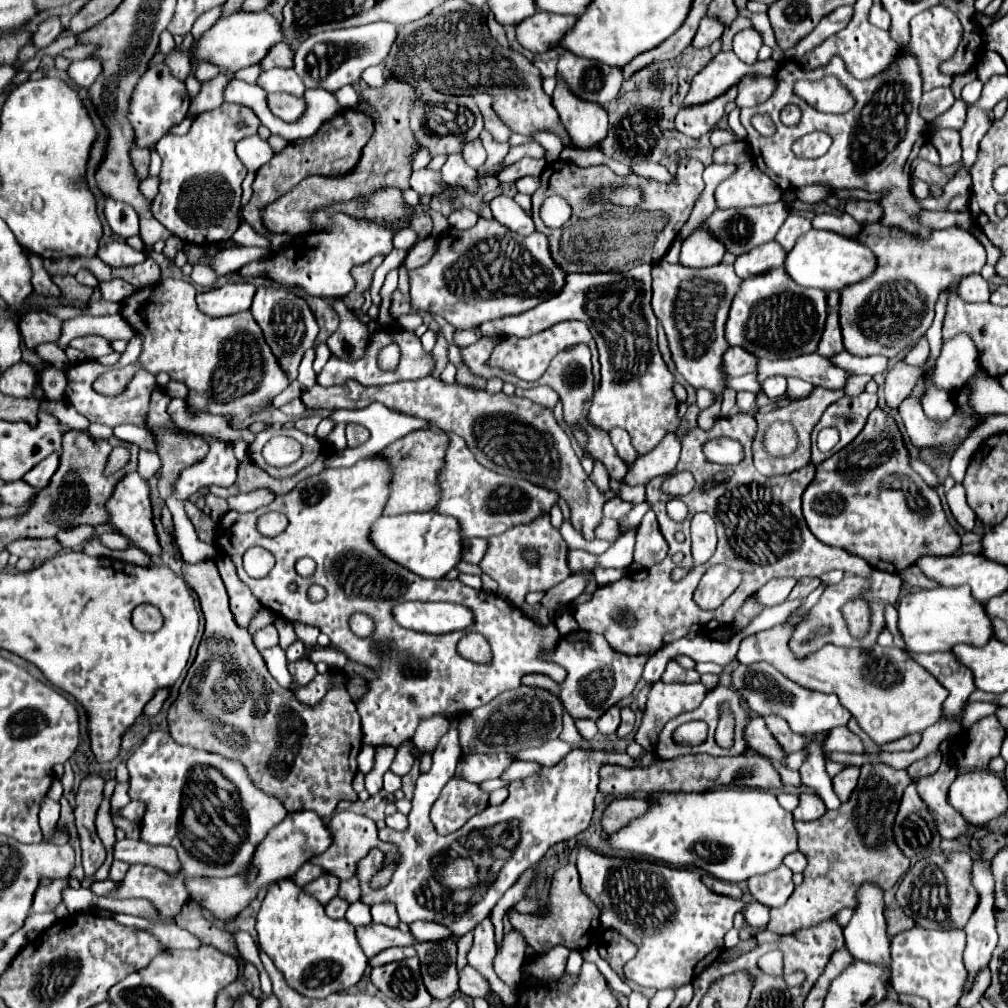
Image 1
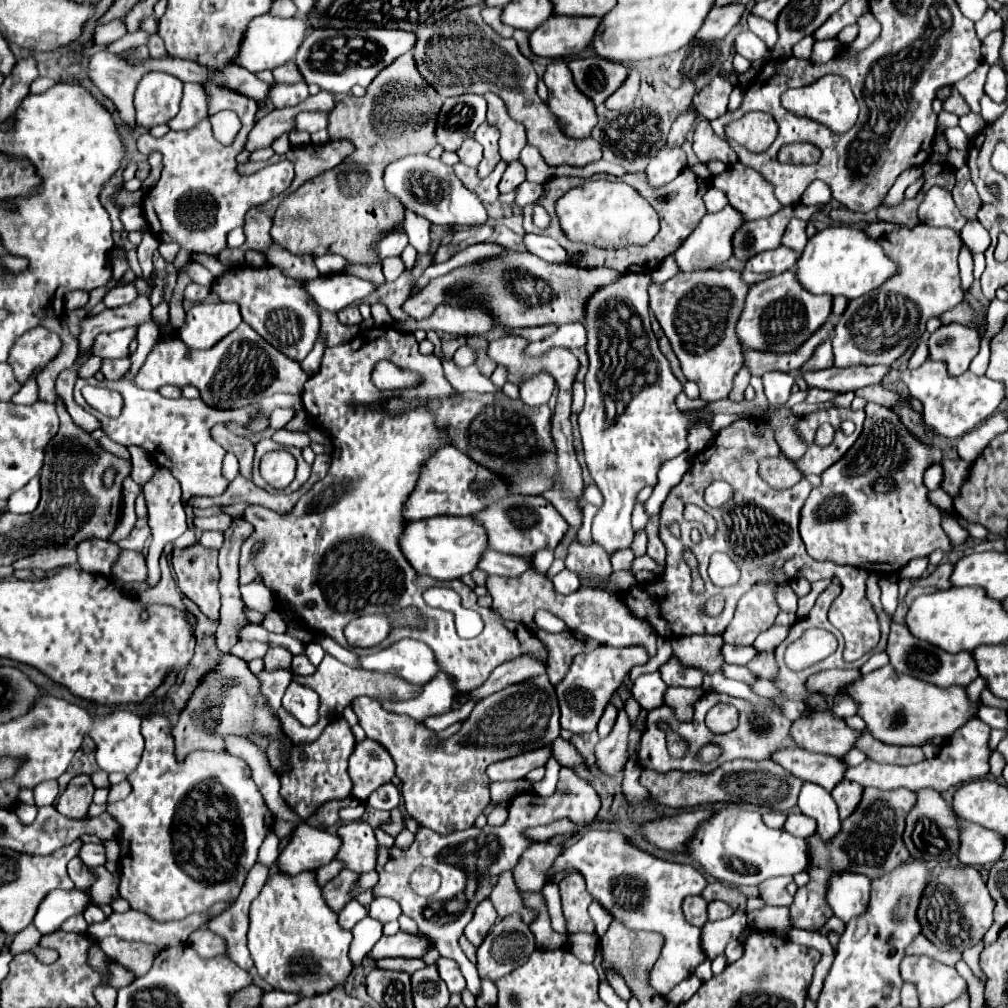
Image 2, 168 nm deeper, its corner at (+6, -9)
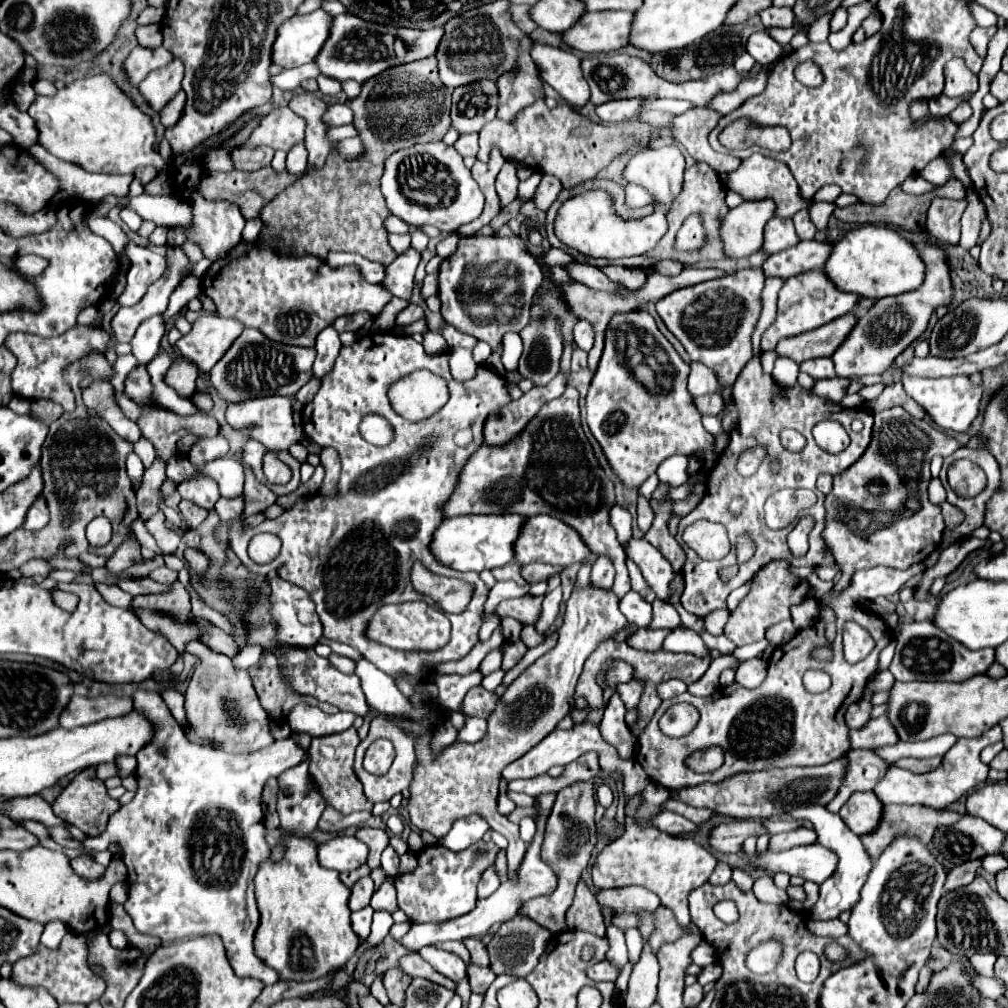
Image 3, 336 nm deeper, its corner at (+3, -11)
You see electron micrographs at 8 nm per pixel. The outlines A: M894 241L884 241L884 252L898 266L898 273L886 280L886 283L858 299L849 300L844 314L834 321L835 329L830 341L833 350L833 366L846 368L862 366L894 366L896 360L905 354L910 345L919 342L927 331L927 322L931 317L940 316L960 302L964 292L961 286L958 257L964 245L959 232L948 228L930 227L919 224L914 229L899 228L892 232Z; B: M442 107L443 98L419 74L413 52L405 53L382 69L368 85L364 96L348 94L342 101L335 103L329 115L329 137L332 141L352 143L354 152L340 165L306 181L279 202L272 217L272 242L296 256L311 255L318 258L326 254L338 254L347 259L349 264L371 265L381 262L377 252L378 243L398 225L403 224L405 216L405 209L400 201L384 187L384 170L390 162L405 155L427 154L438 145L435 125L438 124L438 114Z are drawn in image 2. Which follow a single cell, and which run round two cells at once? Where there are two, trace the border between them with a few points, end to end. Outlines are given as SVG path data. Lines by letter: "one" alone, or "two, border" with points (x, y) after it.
A: one
B: one

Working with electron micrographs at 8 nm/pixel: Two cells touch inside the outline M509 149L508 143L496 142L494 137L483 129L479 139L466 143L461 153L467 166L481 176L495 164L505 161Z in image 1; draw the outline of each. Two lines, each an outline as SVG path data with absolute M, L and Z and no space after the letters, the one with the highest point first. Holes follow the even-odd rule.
M483 129L480 133L479 139L481 140L481 144L487 153L486 163L484 163L481 168L478 168L476 172L476 174L481 176L495 164L505 161L505 157L508 154L510 146L508 143L496 142L494 137L485 129Z
M475 139L472 140L472 142L466 143L461 153L467 166L470 166L470 168L473 168L476 172L478 168L481 168L482 165L486 163L487 153L480 139Z

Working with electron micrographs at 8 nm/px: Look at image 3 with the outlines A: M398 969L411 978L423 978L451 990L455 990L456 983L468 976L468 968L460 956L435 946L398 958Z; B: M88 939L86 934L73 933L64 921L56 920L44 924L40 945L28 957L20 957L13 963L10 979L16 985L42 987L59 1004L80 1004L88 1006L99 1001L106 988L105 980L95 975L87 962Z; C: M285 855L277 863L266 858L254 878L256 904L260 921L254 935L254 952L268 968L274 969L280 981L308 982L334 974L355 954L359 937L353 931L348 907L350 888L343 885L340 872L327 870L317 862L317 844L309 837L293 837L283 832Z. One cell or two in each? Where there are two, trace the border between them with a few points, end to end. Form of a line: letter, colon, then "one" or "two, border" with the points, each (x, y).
A: two, border (420, 952), (420, 956), (424, 960), (455, 983)
B: two, border (68, 930), (60, 943), (54, 948), (50, 948), (42, 943), (40, 944)
C: one

